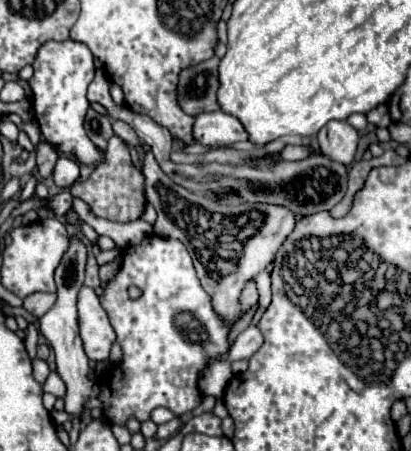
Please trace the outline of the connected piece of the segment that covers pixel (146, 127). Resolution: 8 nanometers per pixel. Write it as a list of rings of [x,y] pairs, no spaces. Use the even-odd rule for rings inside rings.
[[[103,69],[95,73],[95,79],[89,85],[87,99],[91,103],[101,103],[107,107],[111,119],[121,119],[129,123],[141,143],[149,143],[153,147],[153,155],[163,169],[163,173],[179,183],[181,187],[187,187],[191,193],[199,195],[211,195],[217,199],[229,199],[229,197],[239,197],[245,203],[271,203],[271,205],[281,205],[293,211],[295,217],[303,215],[313,215],[319,211],[331,211],[347,193],[347,167],[343,163],[335,163],[327,159],[325,155],[311,155],[301,161],[275,161],[271,167],[265,165],[221,165],[221,163],[201,163],[201,165],[187,165],[187,163],[173,163],[169,159],[171,155],[171,133],[155,123],[147,115],[131,113],[125,107],[119,107],[113,103],[109,95],[109,77]]]

